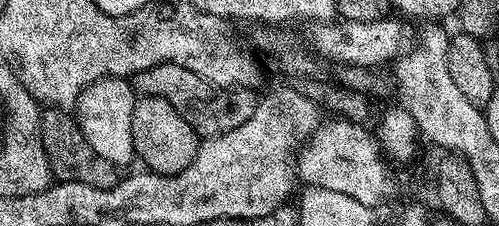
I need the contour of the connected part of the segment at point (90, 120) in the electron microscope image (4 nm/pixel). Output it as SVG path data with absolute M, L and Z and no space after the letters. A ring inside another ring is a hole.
M112 78L109 82L88 87L77 102L76 119L86 140L98 156L117 168L123 168L136 158L133 148L133 110L137 97L135 87L127 79Z

